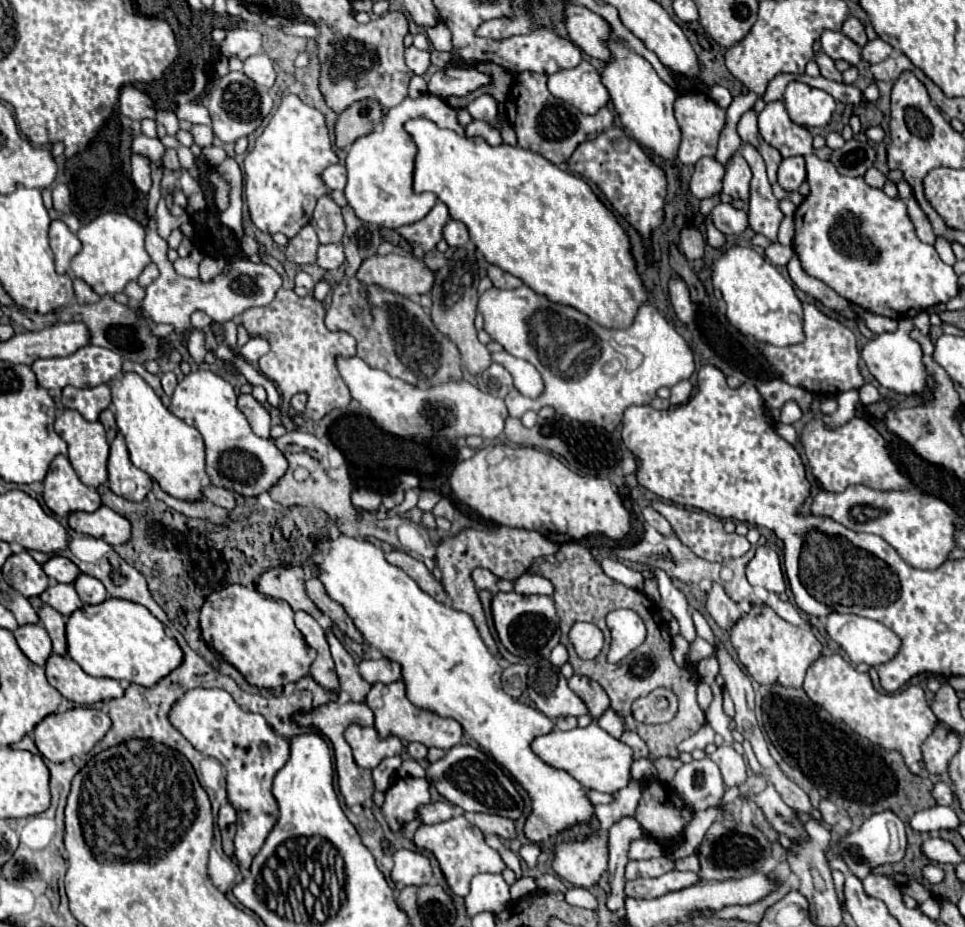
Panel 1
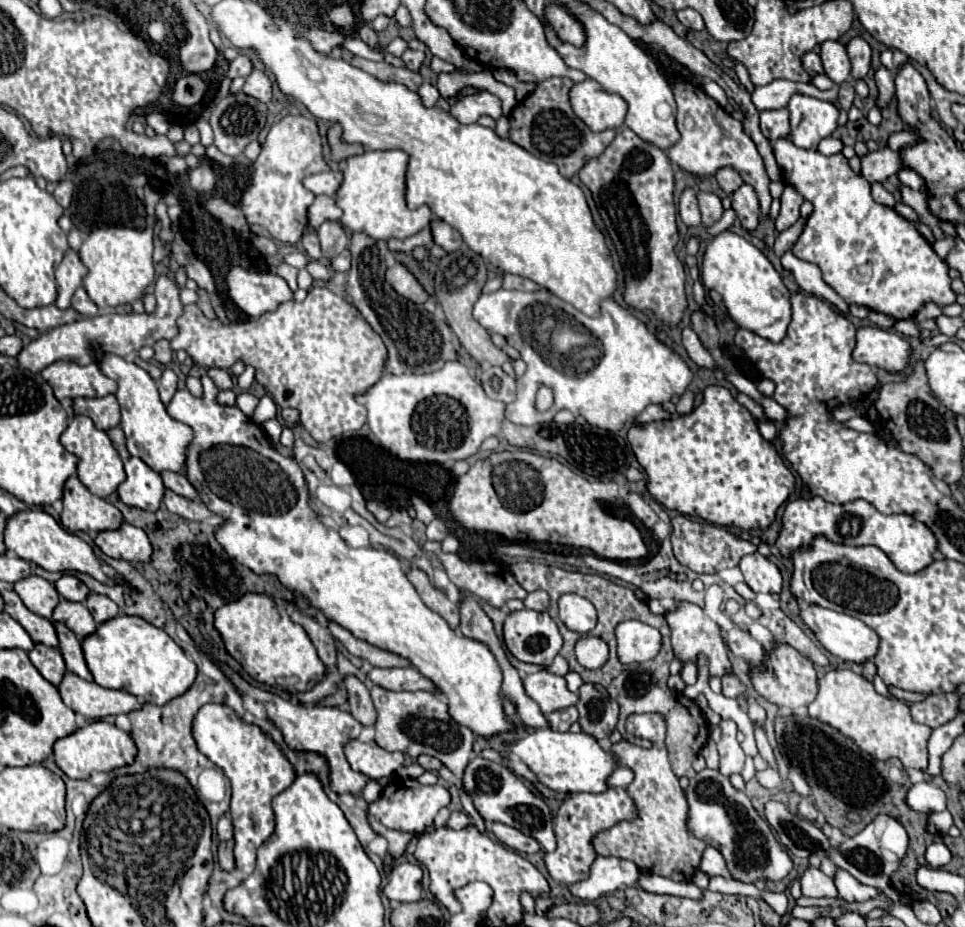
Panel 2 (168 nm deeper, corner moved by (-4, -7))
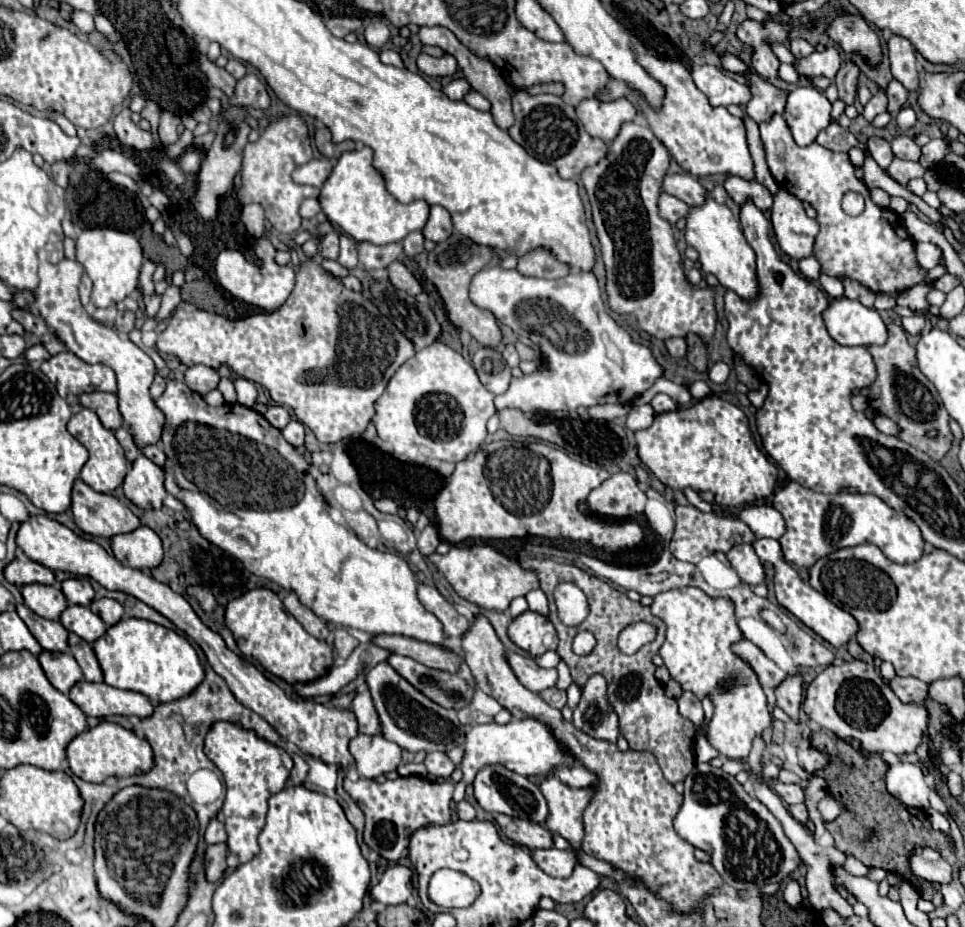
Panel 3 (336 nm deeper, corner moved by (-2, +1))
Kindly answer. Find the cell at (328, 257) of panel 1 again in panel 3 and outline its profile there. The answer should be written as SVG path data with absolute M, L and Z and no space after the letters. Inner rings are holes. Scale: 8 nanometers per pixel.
M340 232L340 256L338 256L338 264L344 268L354 268L358 264L358 250L352 238L348 238L344 232Z

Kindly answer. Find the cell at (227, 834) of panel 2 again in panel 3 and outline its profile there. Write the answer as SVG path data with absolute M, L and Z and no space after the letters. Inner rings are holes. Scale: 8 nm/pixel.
M214 816L206 828L206 834L204 834L206 842L208 844L218 844L218 842L226 842L226 830L224 830L224 824Z

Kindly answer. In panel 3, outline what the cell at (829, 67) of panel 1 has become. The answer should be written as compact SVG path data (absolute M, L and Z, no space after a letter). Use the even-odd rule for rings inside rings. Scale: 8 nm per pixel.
M794 38L794 40L790 40L790 50L796 58L806 58L808 54L814 52L814 46L810 42L806 42L804 38Z

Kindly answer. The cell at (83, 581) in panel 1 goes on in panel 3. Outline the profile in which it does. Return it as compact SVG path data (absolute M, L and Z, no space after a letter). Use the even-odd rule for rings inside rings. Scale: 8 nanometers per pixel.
M98 598L98 600L92 600L90 610L92 610L94 614L98 614L98 616L106 622L106 626L116 624L116 622L122 618L122 614L124 614L122 604L116 602L116 600L112 600L112 598Z

